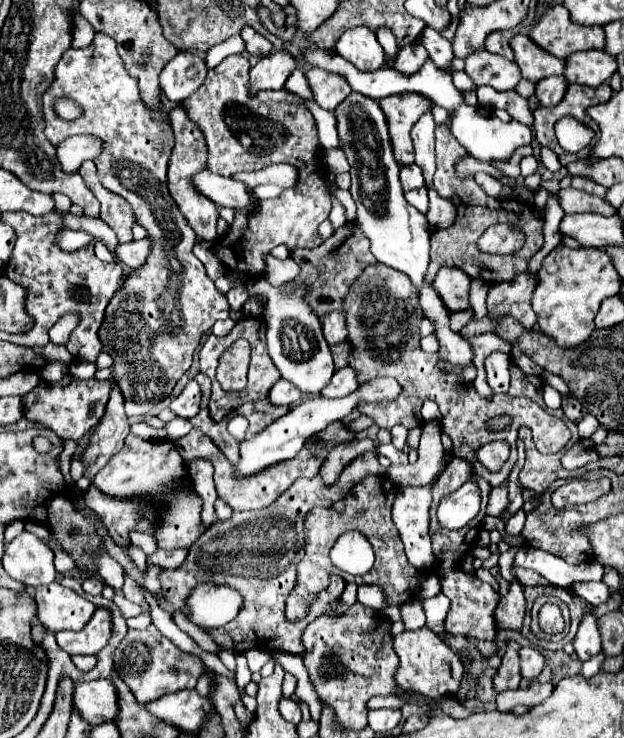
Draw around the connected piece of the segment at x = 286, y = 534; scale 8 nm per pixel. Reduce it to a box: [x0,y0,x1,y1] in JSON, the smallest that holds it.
[153,453,385,655]

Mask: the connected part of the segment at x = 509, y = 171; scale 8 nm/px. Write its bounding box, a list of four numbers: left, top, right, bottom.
[495,145,533,179]

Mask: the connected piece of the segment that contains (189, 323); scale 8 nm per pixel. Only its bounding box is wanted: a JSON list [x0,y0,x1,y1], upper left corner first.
[43,35,229,415]

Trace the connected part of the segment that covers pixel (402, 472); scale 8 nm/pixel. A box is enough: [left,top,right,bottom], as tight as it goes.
[387,423,445,485]

